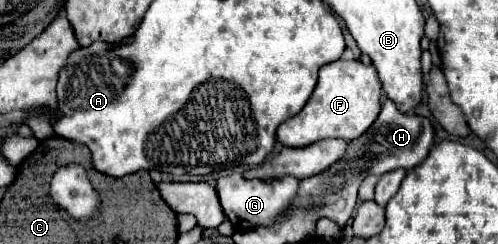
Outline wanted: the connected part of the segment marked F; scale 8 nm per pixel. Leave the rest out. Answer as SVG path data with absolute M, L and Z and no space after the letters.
M360 60L330 62L320 68L318 84L300 114L278 128L278 142L290 148L304 148L326 138L360 138L380 114L380 92L382 86L374 66L364 66Z

